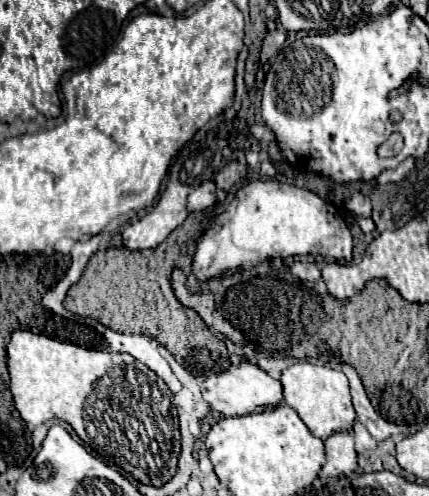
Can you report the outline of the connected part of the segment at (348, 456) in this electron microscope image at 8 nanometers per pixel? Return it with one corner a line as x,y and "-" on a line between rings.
335,432
325,440
326,462
319,472
320,478
338,477
357,470
357,452
353,448
351,432

